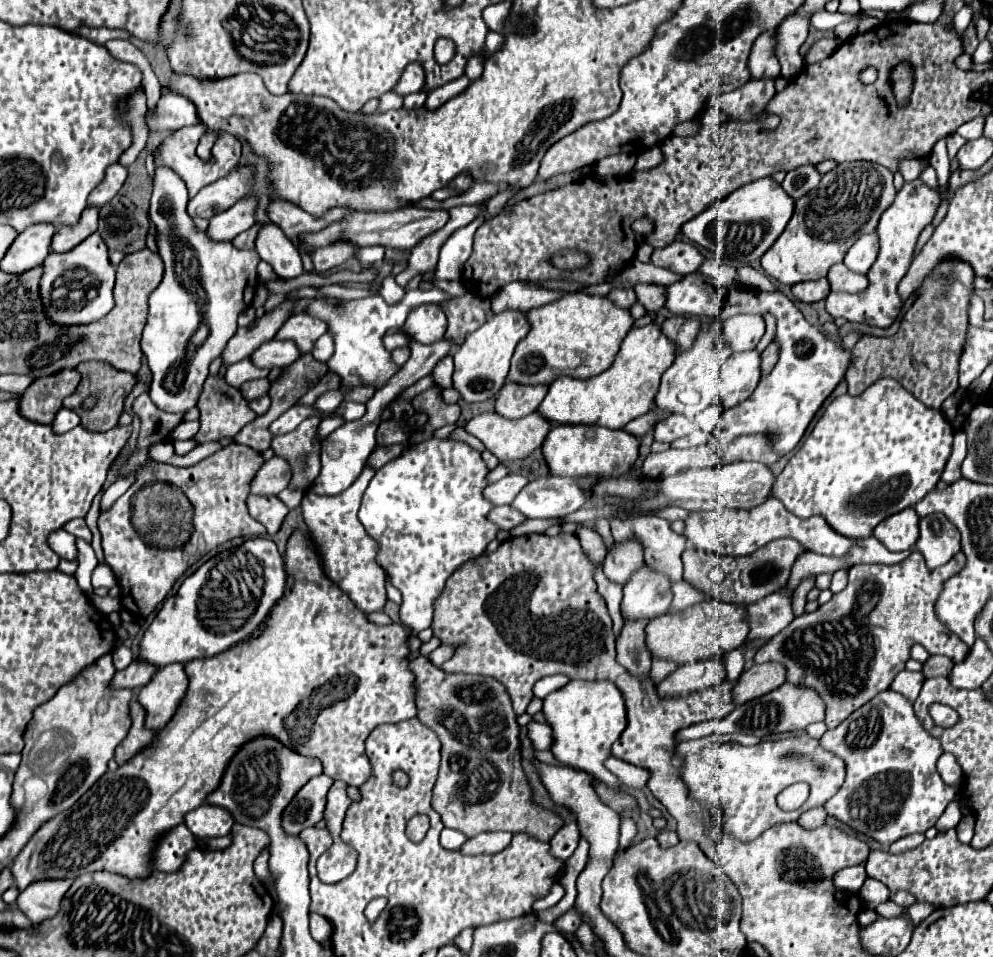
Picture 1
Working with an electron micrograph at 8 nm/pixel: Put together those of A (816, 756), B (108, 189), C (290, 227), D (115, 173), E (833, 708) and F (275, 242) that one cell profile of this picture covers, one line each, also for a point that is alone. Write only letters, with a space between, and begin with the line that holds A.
A
B D
C
E
F

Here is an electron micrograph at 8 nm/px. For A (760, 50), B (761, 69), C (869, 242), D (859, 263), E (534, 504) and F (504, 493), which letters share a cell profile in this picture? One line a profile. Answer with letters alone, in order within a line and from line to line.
A B
C D
E
F

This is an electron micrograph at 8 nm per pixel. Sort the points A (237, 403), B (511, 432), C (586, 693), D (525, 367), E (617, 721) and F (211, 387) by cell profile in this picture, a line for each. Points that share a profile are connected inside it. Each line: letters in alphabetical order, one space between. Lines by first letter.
A F
B
C E
D

